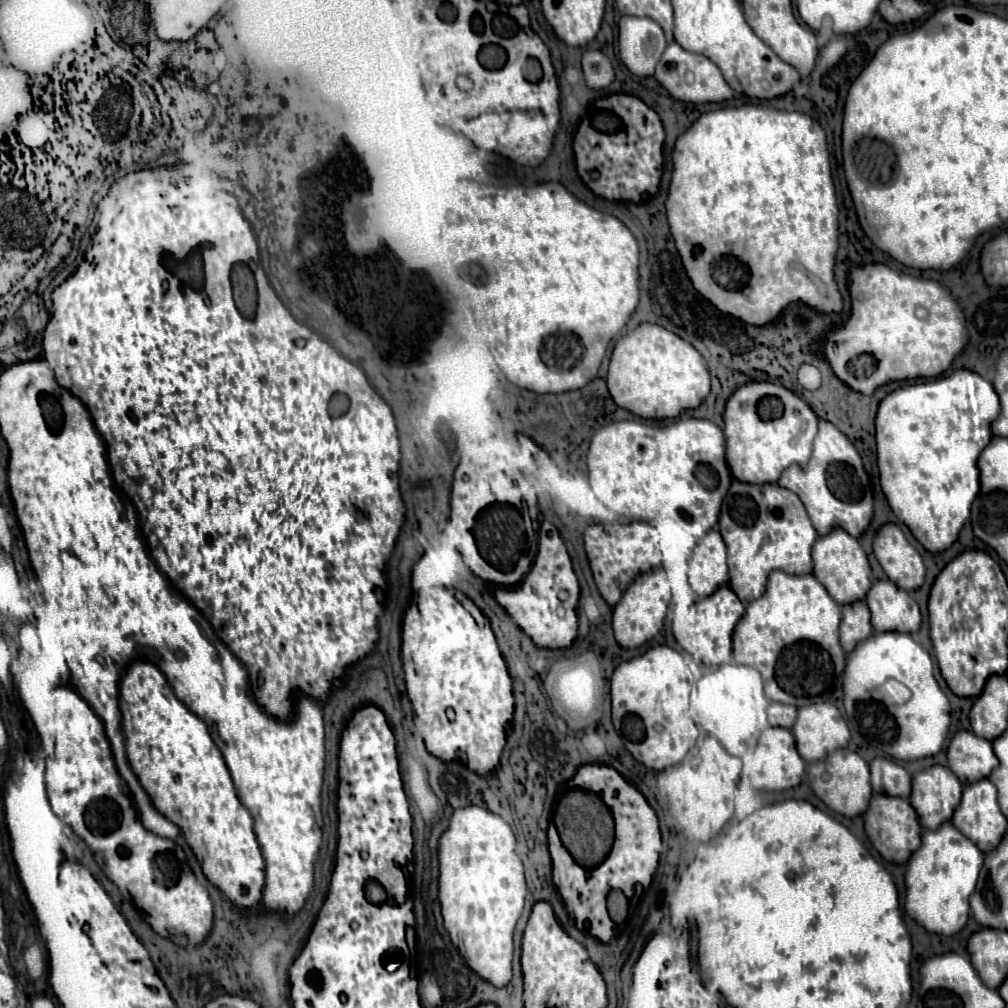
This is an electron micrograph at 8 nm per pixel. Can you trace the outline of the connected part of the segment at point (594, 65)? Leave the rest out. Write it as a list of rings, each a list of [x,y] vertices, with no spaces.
[[[587,50],[583,54],[581,68],[583,68],[583,76],[585,76],[587,86],[593,88],[593,90],[607,88],[615,78],[613,66],[611,66],[609,58],[601,50]]]

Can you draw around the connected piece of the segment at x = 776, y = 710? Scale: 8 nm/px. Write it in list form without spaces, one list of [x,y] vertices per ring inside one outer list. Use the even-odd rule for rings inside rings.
[[[771,702],[767,708],[767,716],[769,716],[769,724],[771,726],[783,726],[783,728],[791,728],[797,716],[797,708],[789,706],[789,704],[779,704],[779,702]]]

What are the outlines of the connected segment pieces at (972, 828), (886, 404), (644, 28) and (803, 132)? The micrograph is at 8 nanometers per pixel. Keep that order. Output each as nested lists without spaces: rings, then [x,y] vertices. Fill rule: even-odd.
[[[983,778],[963,788],[959,808],[955,808],[951,822],[983,852],[1001,840],[1007,830],[1007,818],[999,810],[997,788],[991,780]]]
[[[959,368],[933,382],[889,392],[877,412],[877,464],[881,488],[895,516],[929,550],[947,550],[955,540],[979,492],[977,458],[991,440],[991,422],[999,416],[999,396],[991,382]]]
[[[623,16],[619,20],[619,56],[637,76],[651,76],[665,50],[661,26],[651,18]]]
[[[743,104],[701,114],[675,142],[673,176],[665,208],[669,230],[687,276],[695,290],[721,312],[763,326],[773,322],[795,300],[803,300],[823,312],[839,312],[843,308],[833,280],[835,252],[839,246],[839,208],[831,180],[825,130],[811,116],[761,104]],[[755,166],[763,166],[759,168],[759,176],[755,174]],[[721,256],[733,256],[749,268],[745,288],[725,290],[725,272],[713,272],[713,260]]]

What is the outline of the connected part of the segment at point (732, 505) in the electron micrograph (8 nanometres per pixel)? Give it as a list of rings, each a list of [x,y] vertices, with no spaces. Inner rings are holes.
[[[733,480],[723,498],[719,532],[727,546],[729,586],[743,602],[751,602],[765,592],[767,576],[773,570],[783,570],[787,574],[811,574],[813,570],[811,546],[817,540],[817,532],[799,496],[787,488]]]

